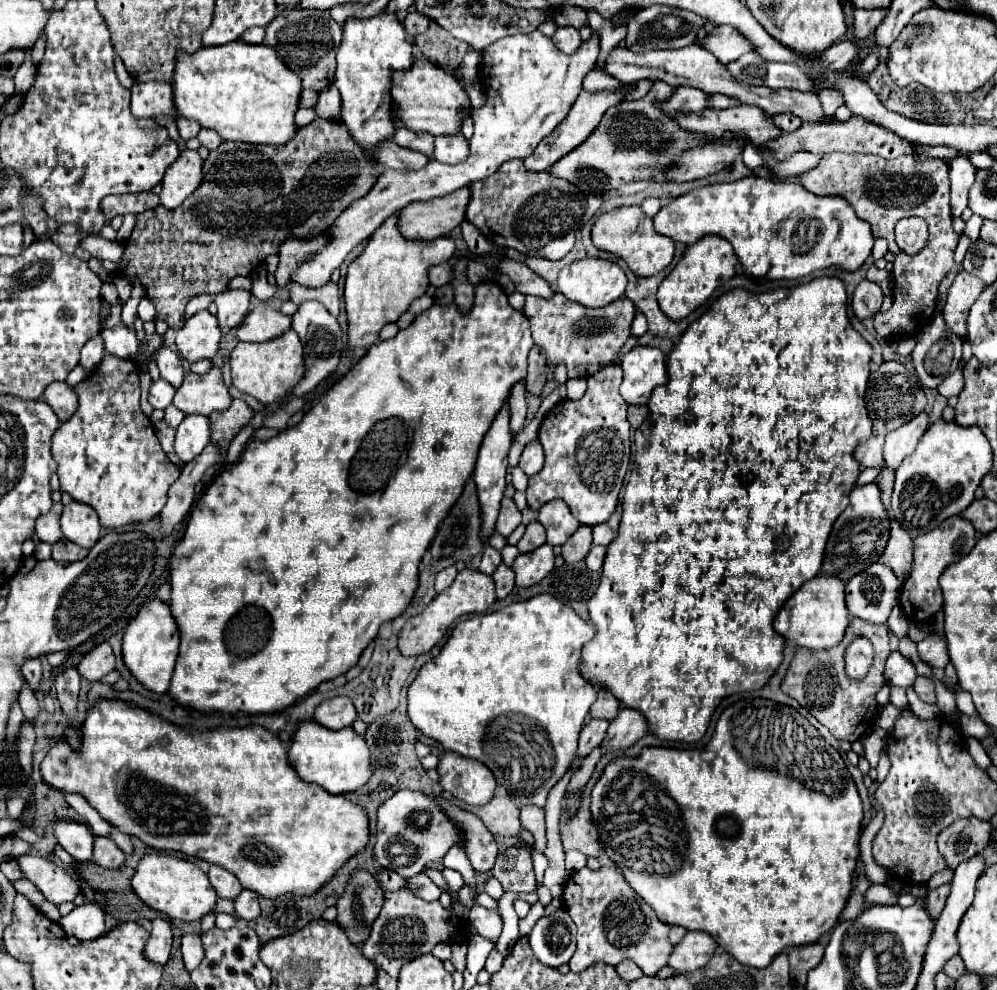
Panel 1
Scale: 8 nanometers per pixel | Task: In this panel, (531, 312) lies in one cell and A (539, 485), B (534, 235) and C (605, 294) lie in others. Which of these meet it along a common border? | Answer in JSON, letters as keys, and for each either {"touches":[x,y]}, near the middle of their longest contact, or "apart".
{"A":{"touches":[602,368]},"B":"apart","C":{"touches":[583,304]}}

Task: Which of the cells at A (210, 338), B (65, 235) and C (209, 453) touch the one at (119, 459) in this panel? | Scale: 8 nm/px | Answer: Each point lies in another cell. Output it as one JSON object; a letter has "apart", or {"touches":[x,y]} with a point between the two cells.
{"A":"apart","B":"apart","C":{"touches":[169,489]}}

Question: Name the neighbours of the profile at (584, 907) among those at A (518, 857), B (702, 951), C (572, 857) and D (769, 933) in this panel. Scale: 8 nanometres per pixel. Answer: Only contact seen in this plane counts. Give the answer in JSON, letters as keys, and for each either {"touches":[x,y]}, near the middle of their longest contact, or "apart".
{"A":"apart","B":{"touches":[670,954]},"C":{"touches":[578,870]},"D":{"touches":[641,896]}}

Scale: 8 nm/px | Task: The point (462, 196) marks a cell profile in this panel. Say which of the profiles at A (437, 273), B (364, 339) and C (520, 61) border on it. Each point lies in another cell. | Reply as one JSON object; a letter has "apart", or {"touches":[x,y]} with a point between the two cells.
{"A":"apart","B":{"touches":[412,238]},"C":{"touches":[434,198]}}

